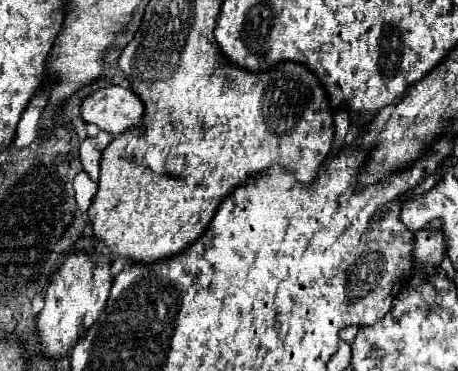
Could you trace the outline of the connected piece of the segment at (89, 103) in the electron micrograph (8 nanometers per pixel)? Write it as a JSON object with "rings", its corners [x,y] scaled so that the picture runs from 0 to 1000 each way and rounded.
{"rings":[[[225,235],[181,267],[177,321],[260,364],[290,337],[308,337],[312,278],[282,235]]]}

